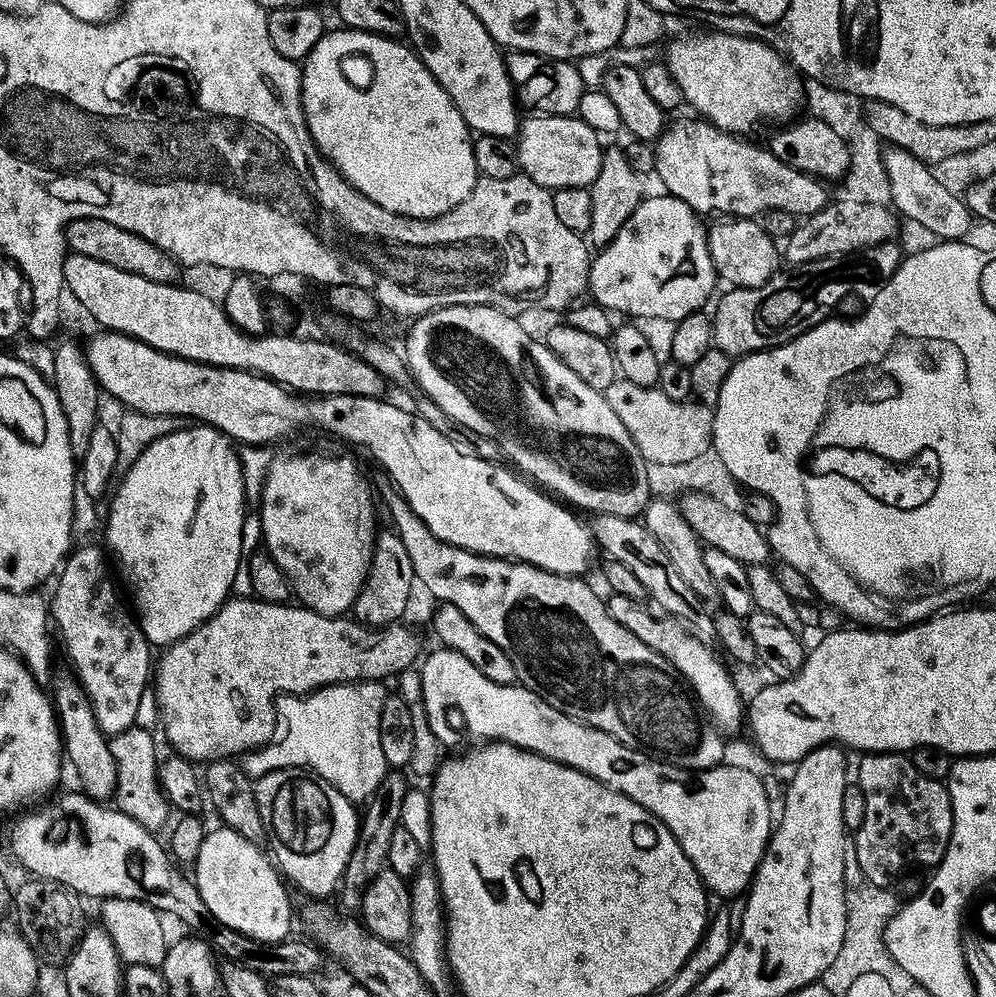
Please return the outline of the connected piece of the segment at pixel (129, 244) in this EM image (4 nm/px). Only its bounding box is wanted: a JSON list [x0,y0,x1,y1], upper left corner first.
[64,216,177,284]

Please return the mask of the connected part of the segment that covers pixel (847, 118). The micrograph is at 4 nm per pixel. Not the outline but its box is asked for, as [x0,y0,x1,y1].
[802,78,891,205]

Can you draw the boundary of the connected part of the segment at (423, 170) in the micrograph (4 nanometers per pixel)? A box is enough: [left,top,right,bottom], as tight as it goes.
[300,26,478,220]

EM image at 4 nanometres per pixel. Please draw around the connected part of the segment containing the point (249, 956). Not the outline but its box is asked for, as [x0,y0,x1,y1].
[8,791,327,976]

